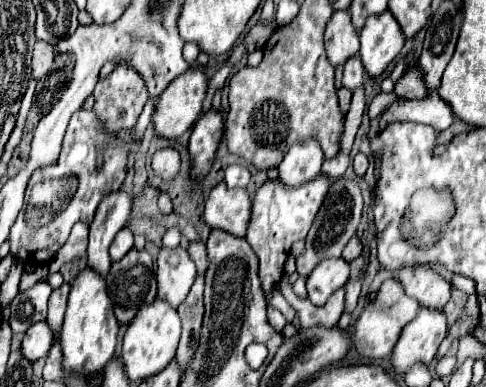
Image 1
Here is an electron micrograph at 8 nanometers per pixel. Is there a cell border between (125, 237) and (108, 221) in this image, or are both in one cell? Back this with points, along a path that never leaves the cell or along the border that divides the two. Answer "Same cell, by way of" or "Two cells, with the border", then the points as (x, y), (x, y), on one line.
Two cells, with the border (113, 262), (109, 254), (110, 245), (112, 244), (114, 237), (116, 237), (116, 235), (124, 227), (127, 226)

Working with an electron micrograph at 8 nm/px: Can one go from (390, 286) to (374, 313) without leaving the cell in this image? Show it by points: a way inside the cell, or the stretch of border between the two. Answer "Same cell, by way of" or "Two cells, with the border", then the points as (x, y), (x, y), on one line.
Same cell, by way of (383, 300)

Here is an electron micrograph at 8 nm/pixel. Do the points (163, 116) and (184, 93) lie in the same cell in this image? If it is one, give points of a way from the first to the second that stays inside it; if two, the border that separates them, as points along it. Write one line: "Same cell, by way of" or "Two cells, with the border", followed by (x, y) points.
Same cell, by way of (175, 107)

